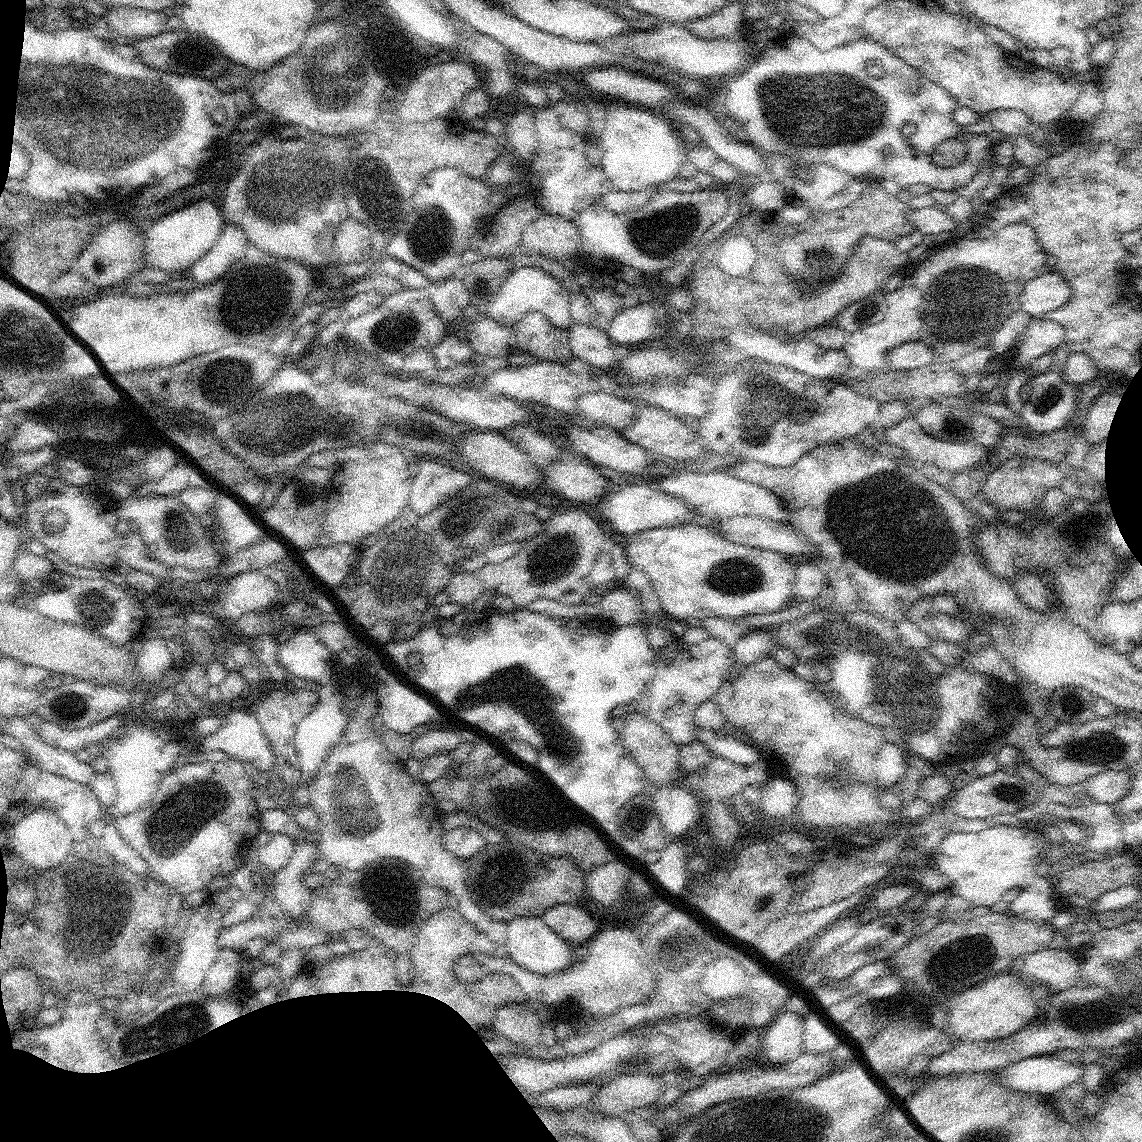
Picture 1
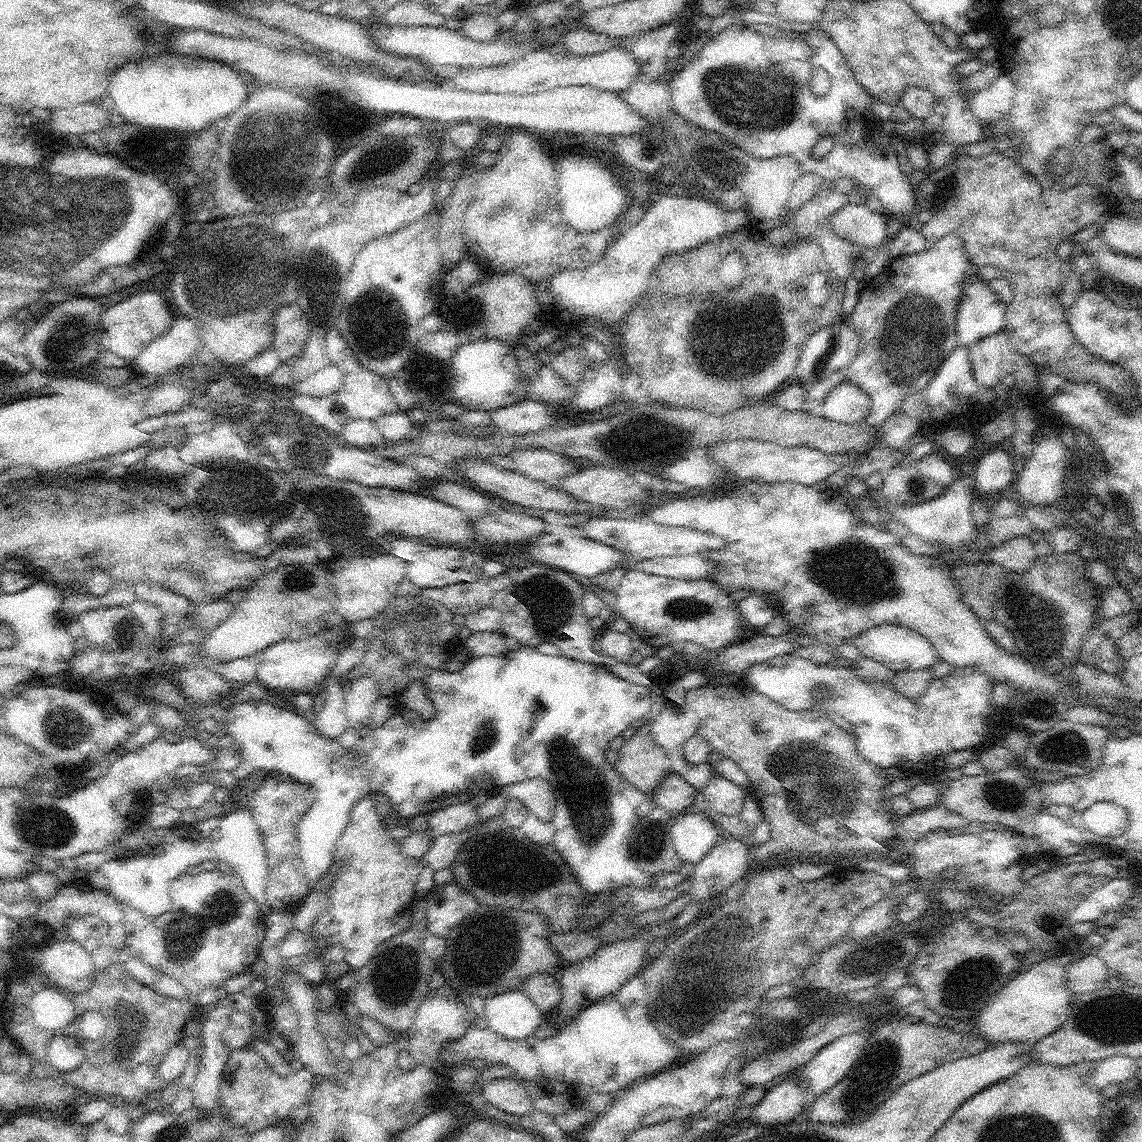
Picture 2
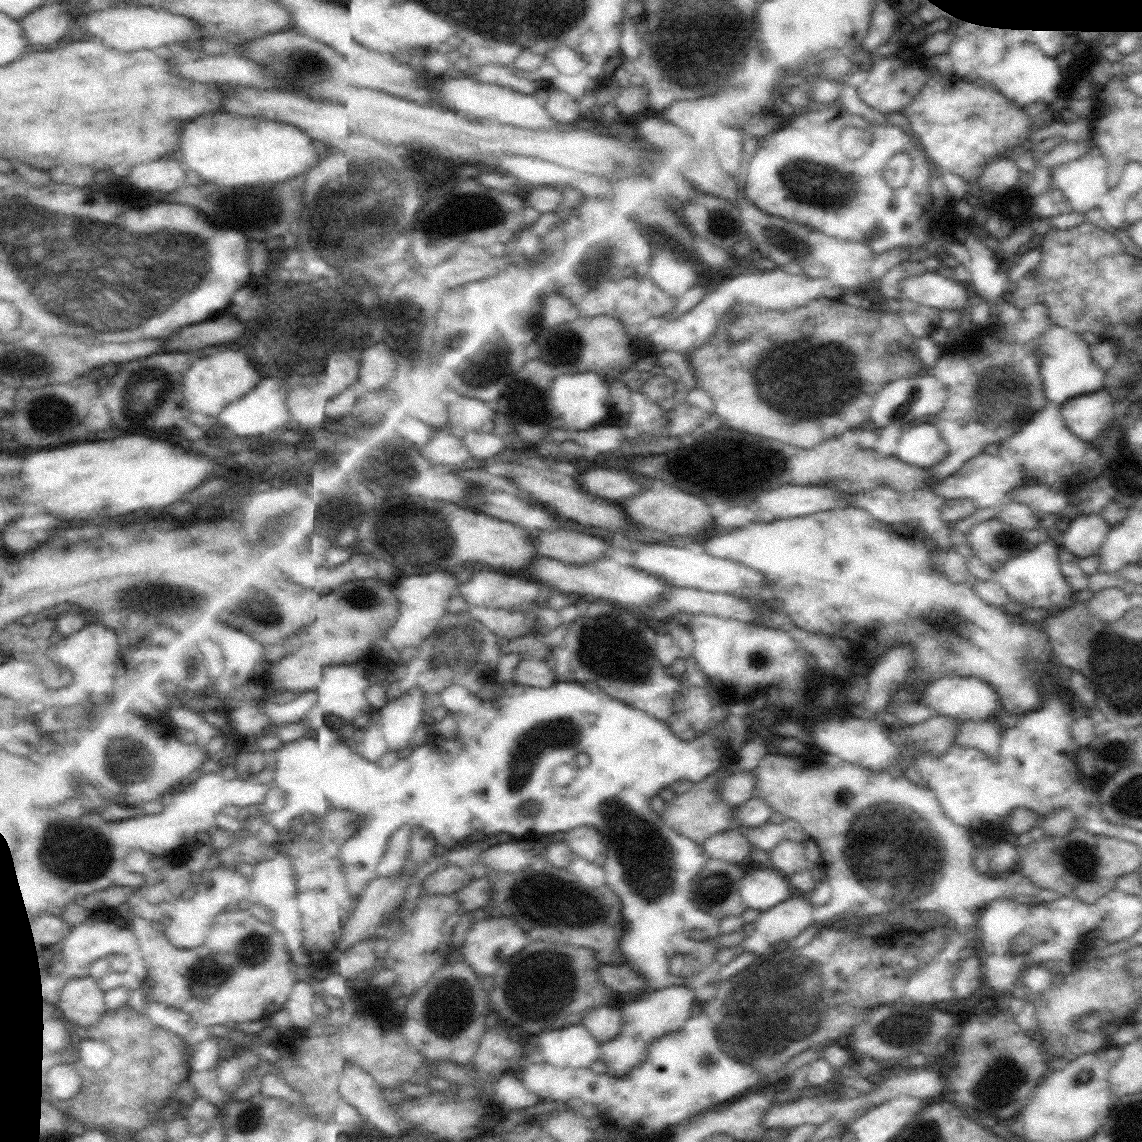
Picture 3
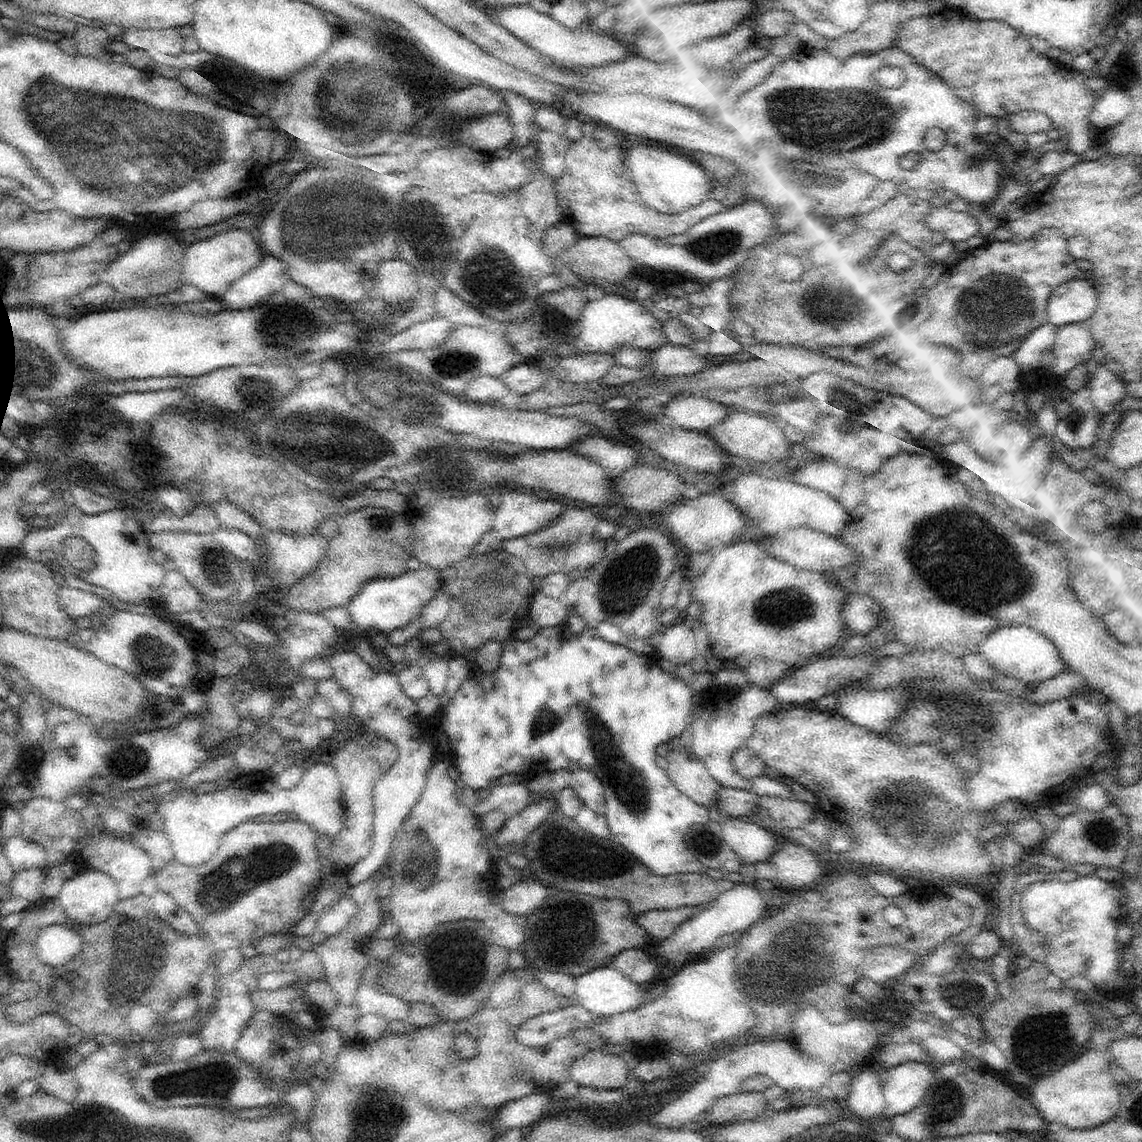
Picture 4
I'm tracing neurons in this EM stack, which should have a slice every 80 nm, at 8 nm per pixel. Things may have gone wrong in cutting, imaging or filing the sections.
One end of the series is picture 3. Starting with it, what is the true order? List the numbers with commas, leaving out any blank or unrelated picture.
3, 2, 4, 1

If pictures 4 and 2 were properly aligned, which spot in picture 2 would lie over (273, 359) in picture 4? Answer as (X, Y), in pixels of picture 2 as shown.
(181, 415)

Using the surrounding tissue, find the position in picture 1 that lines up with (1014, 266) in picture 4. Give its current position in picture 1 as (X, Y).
(982, 259)

